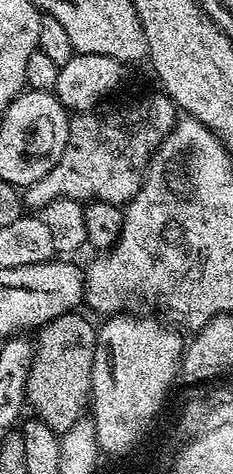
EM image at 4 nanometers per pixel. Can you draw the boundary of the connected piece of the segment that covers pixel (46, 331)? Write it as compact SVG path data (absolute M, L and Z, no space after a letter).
M76 310L67 312L39 328L26 374L24 399L27 407L36 411L33 412L35 419L46 422L46 426L58 434L76 424L90 404L98 328L80 314Z

